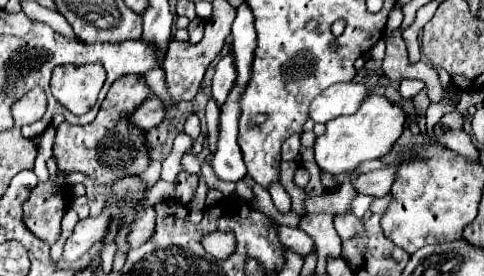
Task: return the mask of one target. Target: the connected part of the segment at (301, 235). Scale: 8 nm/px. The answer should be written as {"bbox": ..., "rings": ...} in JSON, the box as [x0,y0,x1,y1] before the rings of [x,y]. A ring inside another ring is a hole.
{"bbox":[271,220,313,254],"rings":[[[271,220],[273,224],[275,224],[275,228],[277,230],[281,230],[281,232],[277,232],[279,234],[279,242],[281,244],[285,244],[285,246],[291,246],[293,250],[297,250],[297,252],[301,252],[301,254],[309,254],[309,252],[313,252],[313,240],[311,240],[311,236],[309,234],[305,234],[303,230],[299,230],[299,228],[289,228],[289,226],[283,226],[283,224],[279,224],[279,222],[275,222],[275,220]]]}

